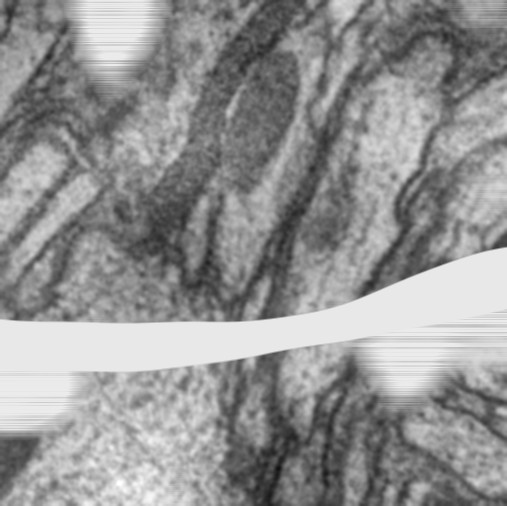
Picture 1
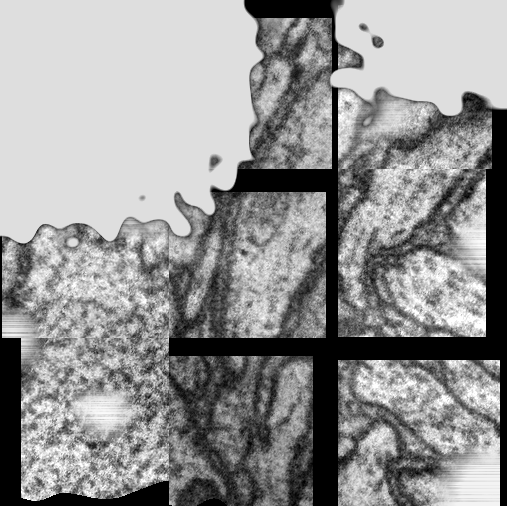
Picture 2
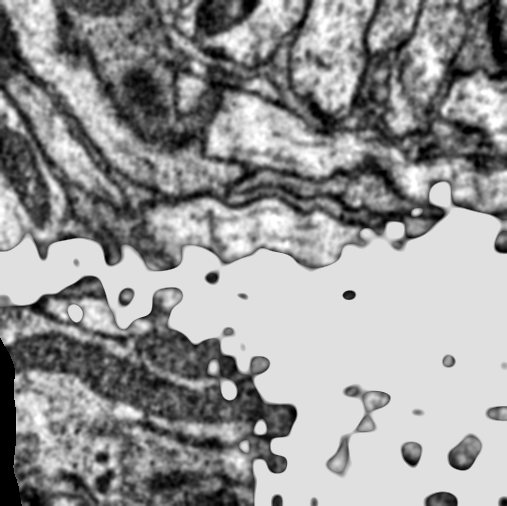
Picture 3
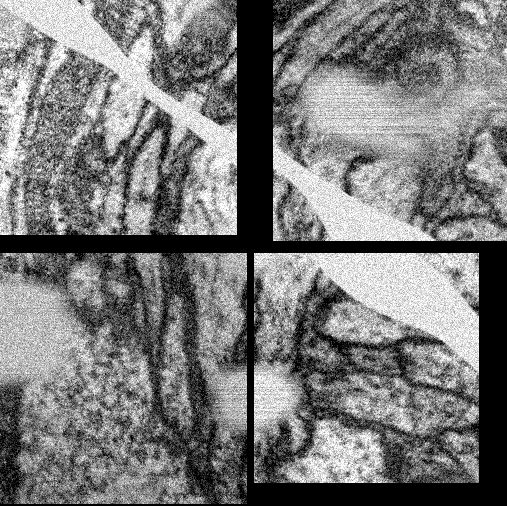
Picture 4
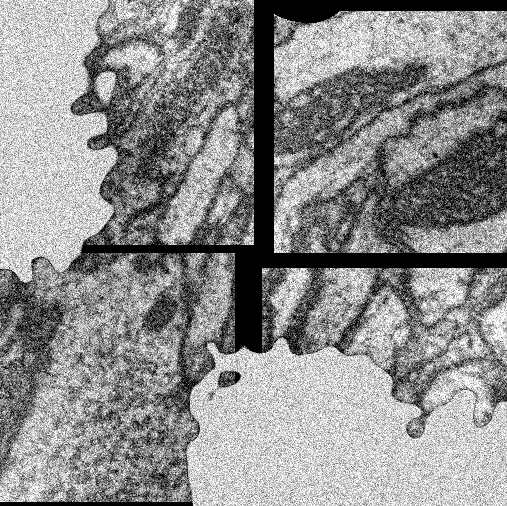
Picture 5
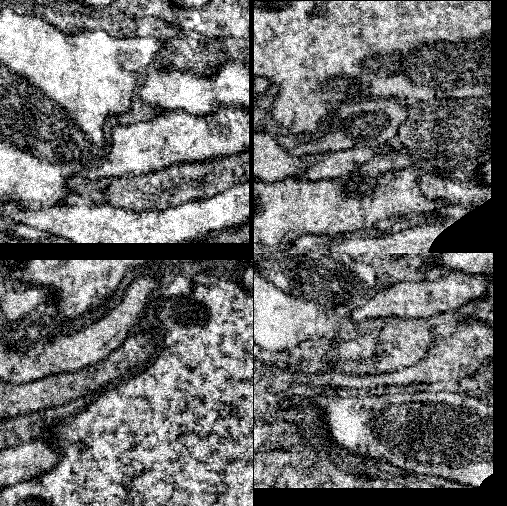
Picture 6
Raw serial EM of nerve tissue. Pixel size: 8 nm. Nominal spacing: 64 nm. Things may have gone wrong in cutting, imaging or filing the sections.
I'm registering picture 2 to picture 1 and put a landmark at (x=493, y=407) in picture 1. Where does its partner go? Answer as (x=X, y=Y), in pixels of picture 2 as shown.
(x=427, y=332)

